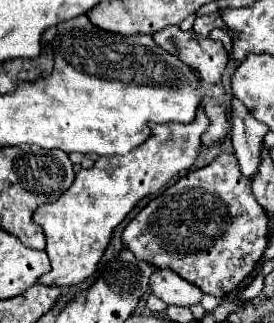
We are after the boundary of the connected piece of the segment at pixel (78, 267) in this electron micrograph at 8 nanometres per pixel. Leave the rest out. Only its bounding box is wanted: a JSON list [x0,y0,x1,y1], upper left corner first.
[34,112,208,286]

